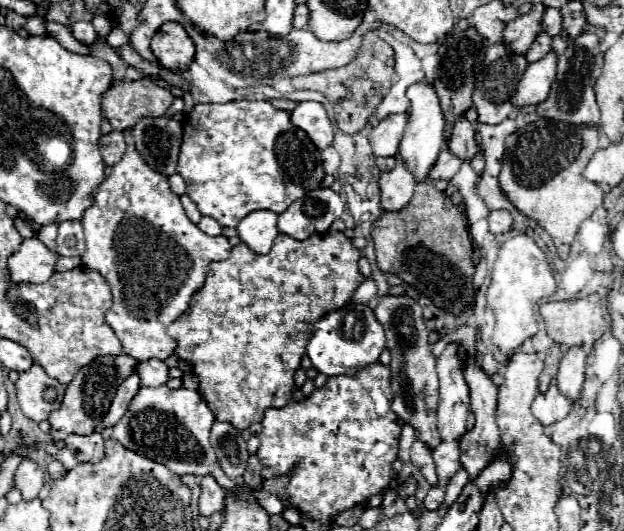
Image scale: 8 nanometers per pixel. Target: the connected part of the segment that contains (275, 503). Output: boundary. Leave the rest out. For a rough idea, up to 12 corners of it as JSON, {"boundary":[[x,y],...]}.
{"boundary":[[264,496],[258,504],[268,514],[280,514],[284,504],[276,496]]}

